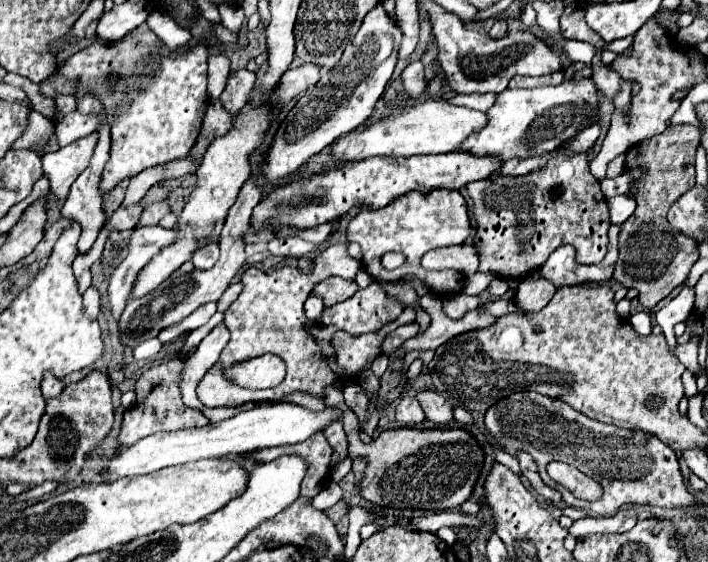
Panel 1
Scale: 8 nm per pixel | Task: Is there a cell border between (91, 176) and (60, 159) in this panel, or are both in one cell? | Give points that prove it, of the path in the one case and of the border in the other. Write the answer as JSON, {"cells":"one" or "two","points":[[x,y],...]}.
{"cells":"two","points":[[65,199],[69,195],[73,182],[77,180],[81,172],[87,168],[88,163],[91,161],[99,139],[97,131]]}

